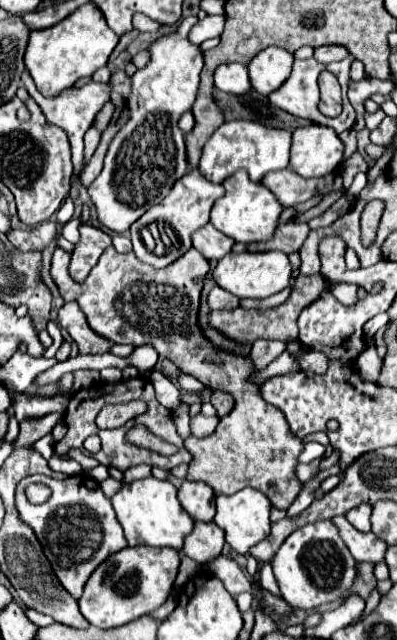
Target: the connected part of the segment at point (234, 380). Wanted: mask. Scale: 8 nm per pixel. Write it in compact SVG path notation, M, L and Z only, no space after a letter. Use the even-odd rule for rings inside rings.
M110 246L82 284L70 278L68 264L70 252L56 248L50 276L66 302L80 300L80 308L94 332L106 340L114 340L114 344L148 344L158 356L168 358L180 372L198 378L206 388L234 396L234 410L220 418L218 428L210 436L186 438L184 448L194 456L186 478L206 482L214 494L234 494L250 486L264 492L276 508L288 510L302 490L302 484L294 476L294 468L304 442L288 432L284 414L260 396L260 386L250 380L256 372L252 360L216 348L198 326L200 292L208 274L208 260L198 250L190 248L170 266L156 270L140 262L134 252L120 254Z

